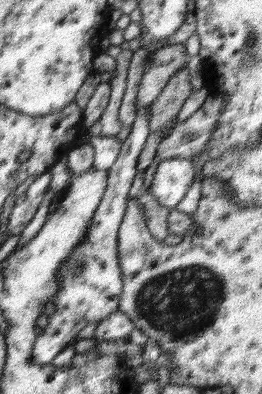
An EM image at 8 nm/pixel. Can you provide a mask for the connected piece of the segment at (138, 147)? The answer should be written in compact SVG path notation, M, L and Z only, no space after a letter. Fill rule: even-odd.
M137 100L136 107L137 117L133 123L132 132L123 142L121 156L110 170L110 185L103 204L100 205L99 212L93 220L91 232L59 272L61 290L56 301L56 312L35 344L34 364L52 364L60 352L64 352L68 346L79 340L78 334L88 324L93 322L100 324L106 318L110 318L112 314L119 311L120 303L123 301L125 280L121 266L119 236L121 226L128 214L130 194L139 173L140 158L149 138L153 135L151 131L153 106L138 107Z

